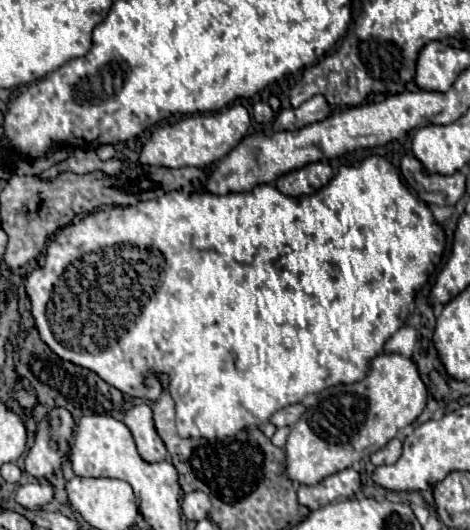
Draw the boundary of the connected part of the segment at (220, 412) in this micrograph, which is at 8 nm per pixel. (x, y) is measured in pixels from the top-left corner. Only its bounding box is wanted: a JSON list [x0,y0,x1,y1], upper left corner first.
[25,156,446,438]

